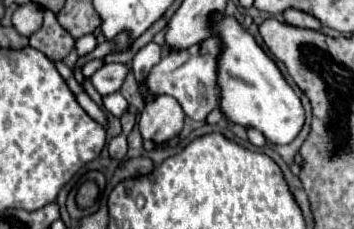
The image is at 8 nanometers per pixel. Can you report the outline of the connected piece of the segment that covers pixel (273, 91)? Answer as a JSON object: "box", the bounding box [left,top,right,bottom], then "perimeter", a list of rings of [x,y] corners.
{"box":[214,17,306,145],"perimeter":[[[214,17],[214,35],[224,43],[224,55],[220,55],[220,109],[228,121],[242,127],[254,127],[274,145],[292,143],[306,123],[306,113],[300,97],[284,81],[276,63],[258,47],[254,37],[234,17]]]}

